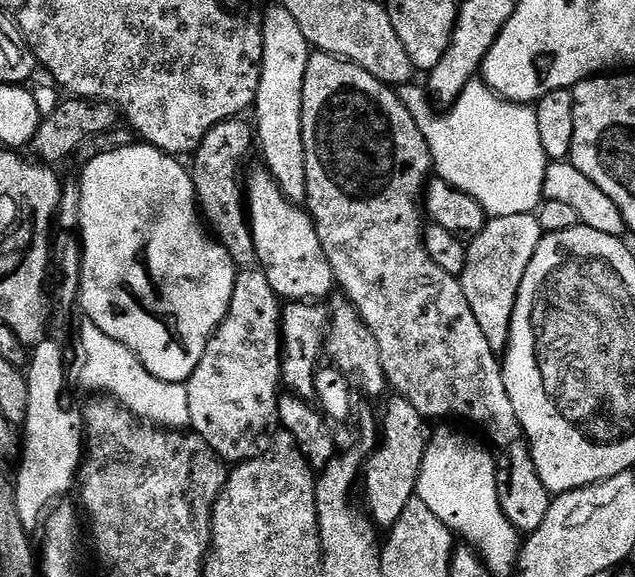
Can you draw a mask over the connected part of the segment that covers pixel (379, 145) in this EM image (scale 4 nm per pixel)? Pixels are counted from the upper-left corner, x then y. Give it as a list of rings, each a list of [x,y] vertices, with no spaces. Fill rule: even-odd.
[[[321,52],[311,53],[308,60],[308,72],[304,72],[304,100],[302,101],[302,131],[304,132],[304,156],[306,157],[306,200],[304,203],[305,209],[308,211],[311,218],[314,220],[314,227],[320,236],[320,244],[324,248],[324,256],[328,256],[328,264],[332,264],[332,272],[337,289],[350,301],[355,308],[360,312],[360,316],[364,320],[364,324],[372,332],[372,336],[376,336],[376,344],[380,344],[380,362],[383,365],[383,370],[386,373],[386,379],[389,382],[389,389],[395,395],[404,400],[408,400],[408,404],[412,404],[412,408],[416,408],[416,412],[420,412],[420,416],[427,420],[433,418],[463,418],[466,422],[471,422],[474,426],[479,426],[496,445],[501,448],[509,448],[511,444],[519,441],[523,437],[522,425],[518,423],[516,416],[516,408],[512,408],[512,400],[508,400],[508,392],[504,384],[504,376],[502,375],[502,362],[499,355],[492,352],[492,348],[488,344],[488,340],[484,337],[484,332],[480,332],[480,324],[476,324],[476,316],[472,316],[472,308],[468,308],[468,300],[464,300],[464,292],[462,291],[462,283],[457,277],[448,272],[444,272],[444,268],[439,268],[437,264],[430,259],[426,251],[426,245],[422,239],[424,229],[424,191],[427,182],[432,177],[434,170],[434,161],[430,155],[428,144],[424,140],[424,132],[420,132],[420,128],[416,124],[416,120],[412,120],[412,116],[408,112],[408,108],[404,108],[404,104],[398,99],[397,89],[391,88],[380,80],[376,80],[376,76],[372,76],[364,68],[360,68],[355,62],[348,62],[344,58],[338,58],[334,54],[323,54]]]

